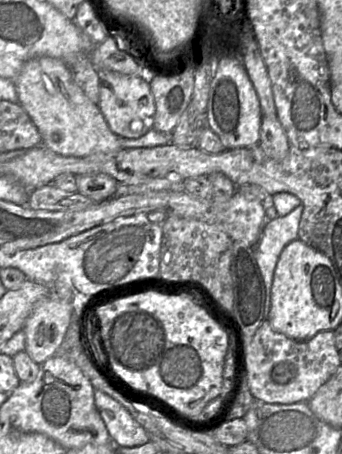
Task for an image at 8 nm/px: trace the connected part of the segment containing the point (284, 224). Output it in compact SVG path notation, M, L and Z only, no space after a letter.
M300 204L284 217L267 219L258 243L251 246L265 286L265 319L271 307L271 288L278 259L285 246L299 238L302 212L303 205Z

